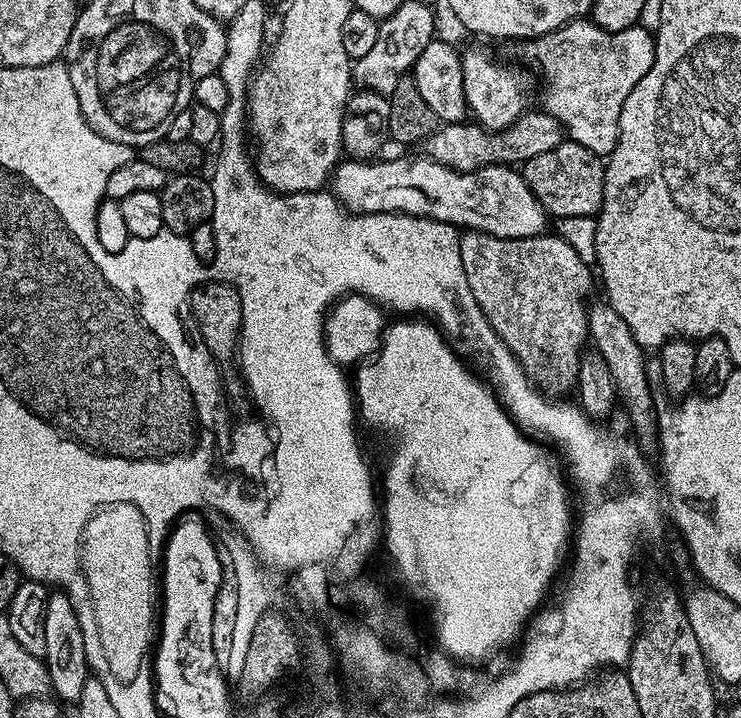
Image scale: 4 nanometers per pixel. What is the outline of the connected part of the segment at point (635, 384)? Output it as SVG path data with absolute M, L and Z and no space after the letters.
M606 302L593 303L589 307L588 334L594 350L602 354L602 358L606 358L606 366L610 366L619 403L622 408L624 404L624 412L632 423L631 431L637 432L635 435L641 445L647 446L651 440L653 443L658 432L658 408L652 405L652 384L648 381L648 366L644 362L645 349L640 347L634 334L630 334L630 326L626 326L626 322L622 322L620 315Z

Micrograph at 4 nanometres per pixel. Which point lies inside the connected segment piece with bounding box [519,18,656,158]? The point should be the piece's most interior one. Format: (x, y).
(588, 73)

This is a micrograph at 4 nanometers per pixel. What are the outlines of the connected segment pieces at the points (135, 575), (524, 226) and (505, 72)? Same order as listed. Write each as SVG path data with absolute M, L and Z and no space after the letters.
M106 504L88 517L82 528L80 562L92 595L94 629L100 634L107 671L131 685L143 664L135 654L153 647L152 623L158 620L158 588L152 585L148 524L133 504Z
M423 154L384 159L341 159L330 177L332 195L358 214L393 212L421 216L507 240L545 235L544 227L550 223L550 217L515 167L488 164L474 172L459 172Z
M476 42L473 48L463 49L460 58L468 110L471 119L481 128L505 129L529 111L528 103L534 100L534 88L532 92L534 78L529 71L515 63L503 64L502 61L496 60L495 54L480 44L483 43Z

